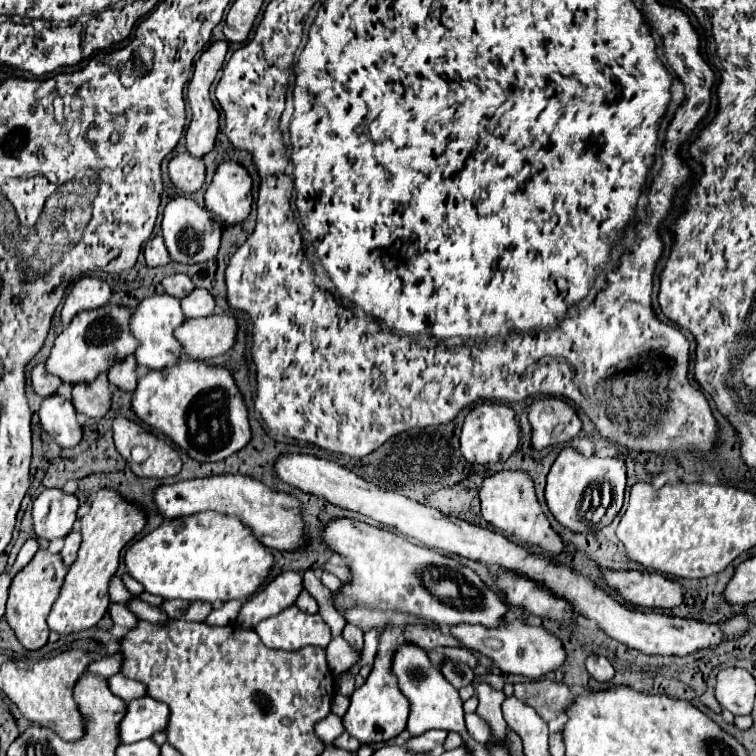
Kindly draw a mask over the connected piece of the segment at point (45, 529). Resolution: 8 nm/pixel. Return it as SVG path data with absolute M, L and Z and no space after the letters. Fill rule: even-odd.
M58 488L44 490L34 500L34 508L32 508L36 536L44 540L64 538L76 522L76 510L78 510L76 496L66 494Z

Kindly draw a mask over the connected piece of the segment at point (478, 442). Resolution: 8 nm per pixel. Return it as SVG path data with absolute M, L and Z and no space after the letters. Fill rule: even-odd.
M484 401L475 405L462 426L462 454L470 464L498 464L506 462L510 454L516 450L520 440L520 426L516 414L510 406L491 401Z

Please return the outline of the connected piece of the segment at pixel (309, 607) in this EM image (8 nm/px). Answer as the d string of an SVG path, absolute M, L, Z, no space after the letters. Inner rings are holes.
M303 589L297 598L296 606L298 606L300 610L309 614L315 614L318 612L318 604L316 600L305 589Z

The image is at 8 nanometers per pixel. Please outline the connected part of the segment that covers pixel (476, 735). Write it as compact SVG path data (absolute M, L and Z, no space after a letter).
M466 714L466 728L468 728L468 734L482 744L492 742L492 738L494 738L488 722L484 718L480 718L478 714Z

